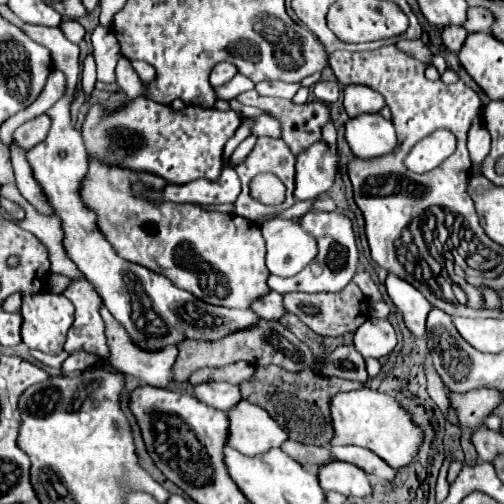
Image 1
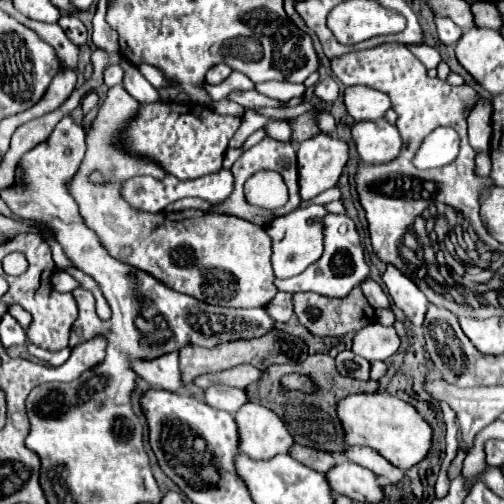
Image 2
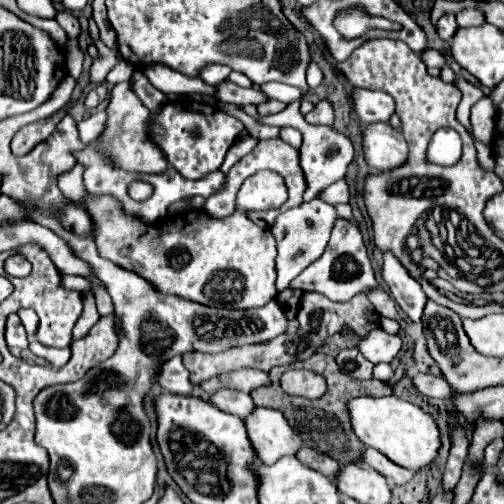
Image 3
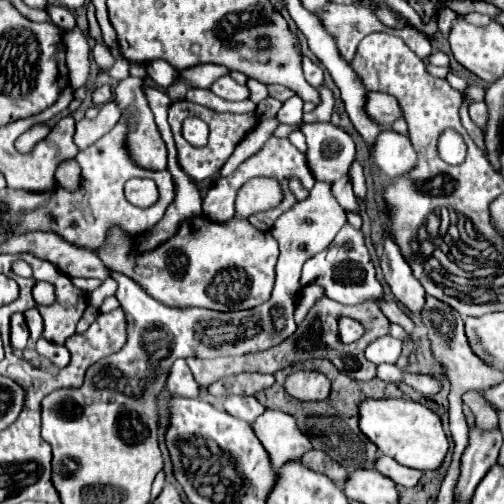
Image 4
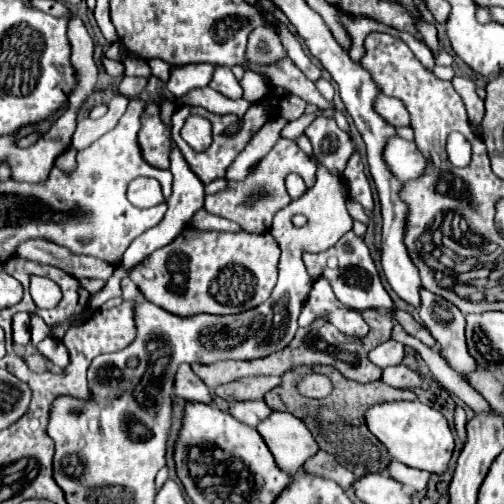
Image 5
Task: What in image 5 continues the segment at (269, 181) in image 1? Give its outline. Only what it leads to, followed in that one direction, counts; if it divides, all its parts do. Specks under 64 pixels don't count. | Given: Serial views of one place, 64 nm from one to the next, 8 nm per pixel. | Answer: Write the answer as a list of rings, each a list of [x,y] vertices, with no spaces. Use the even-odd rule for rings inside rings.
[[[70,150],[64,156],[60,156],[60,160],[56,160],[56,168],[70,174],[76,168],[76,150]],[[186,226],[170,244],[132,266],[128,276],[148,300],[172,314],[238,314],[268,300],[278,276],[278,258],[280,248],[270,234],[216,232]]]

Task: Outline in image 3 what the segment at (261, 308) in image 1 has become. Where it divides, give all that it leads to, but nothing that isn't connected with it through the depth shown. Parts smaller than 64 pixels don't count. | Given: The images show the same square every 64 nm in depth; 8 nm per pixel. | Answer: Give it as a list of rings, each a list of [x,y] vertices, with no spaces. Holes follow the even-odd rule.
[[[284,290],[278,298],[284,306],[284,312],[286,312],[286,318],[292,320],[296,316],[296,308],[298,308],[298,300],[300,300],[300,294],[296,294],[294,290]]]

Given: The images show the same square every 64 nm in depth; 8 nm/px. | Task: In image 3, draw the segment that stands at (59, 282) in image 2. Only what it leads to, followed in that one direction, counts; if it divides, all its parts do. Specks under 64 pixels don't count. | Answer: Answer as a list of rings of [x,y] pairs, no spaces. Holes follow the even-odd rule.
[[[64,274],[62,276],[62,286],[66,288],[66,290],[78,290],[78,292],[86,292],[88,288],[90,288],[90,282],[86,280],[86,278],[80,278],[80,276],[68,276],[68,274]]]

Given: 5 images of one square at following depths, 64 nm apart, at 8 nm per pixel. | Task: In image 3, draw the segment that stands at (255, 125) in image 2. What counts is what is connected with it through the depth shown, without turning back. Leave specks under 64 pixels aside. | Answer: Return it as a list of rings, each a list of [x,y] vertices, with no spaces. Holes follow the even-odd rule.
[[[292,102],[286,106],[286,110],[278,112],[278,114],[272,114],[261,117],[257,112],[256,106],[244,106],[246,114],[253,116],[254,119],[262,125],[284,127],[290,126],[298,128],[304,136],[304,142],[300,146],[300,166],[304,170],[304,180],[306,180],[306,192],[304,192],[304,202],[310,202],[314,196],[318,196],[322,190],[326,190],[330,184],[334,184],[336,180],[342,180],[346,170],[348,170],[348,164],[352,162],[354,158],[354,148],[350,144],[350,140],[336,132],[334,128],[328,128],[328,126],[312,126],[308,124],[304,118],[300,118],[298,114],[298,104]]]

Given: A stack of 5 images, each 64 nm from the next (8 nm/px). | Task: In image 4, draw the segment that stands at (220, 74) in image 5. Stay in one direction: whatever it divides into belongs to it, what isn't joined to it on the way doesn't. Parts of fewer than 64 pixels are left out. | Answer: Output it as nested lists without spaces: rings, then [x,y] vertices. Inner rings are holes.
[[[222,76],[220,80],[216,80],[216,84],[212,84],[210,88],[216,96],[224,98],[224,100],[232,100],[232,102],[238,102],[238,100],[248,100],[250,98],[250,90],[246,86],[240,86],[238,82],[232,80],[232,76]]]

